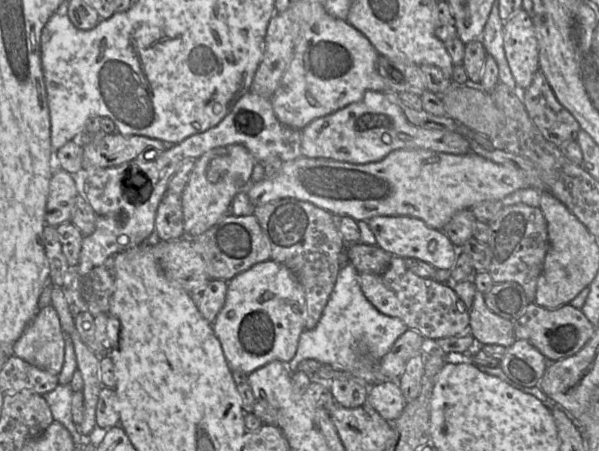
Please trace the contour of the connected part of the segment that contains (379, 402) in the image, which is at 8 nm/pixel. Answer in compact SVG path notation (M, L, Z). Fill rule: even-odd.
M385 381L368 387L367 403L384 420L394 422L406 404L398 381Z

